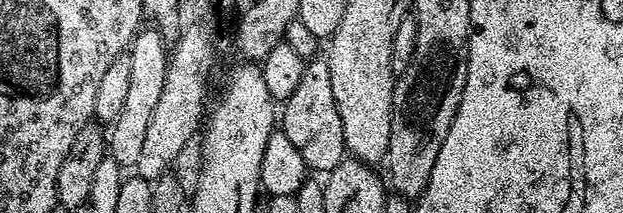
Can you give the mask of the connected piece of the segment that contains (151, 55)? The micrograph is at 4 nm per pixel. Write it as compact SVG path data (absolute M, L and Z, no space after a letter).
M145 26L134 36L128 57L131 62L131 83L127 90L127 98L119 118L107 132L108 155L122 170L136 169L139 154L143 154L147 125L151 122L151 114L155 114L155 106L163 94L163 78L167 74L170 53L167 51L167 41L160 32L152 26Z

